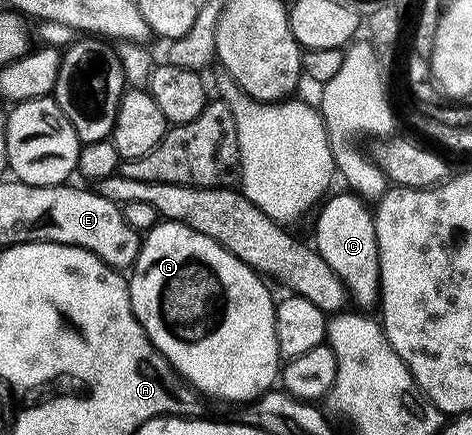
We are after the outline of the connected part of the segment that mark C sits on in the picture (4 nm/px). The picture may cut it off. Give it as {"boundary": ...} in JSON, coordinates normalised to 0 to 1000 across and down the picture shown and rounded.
{"boundary":[[[706,444],[684,467],[686,485],[669,510],[665,572],[682,589],[682,598],[691,598],[691,607],[699,607],[699,616],[708,616],[708,625],[737,667],[739,687],[752,701],[756,694],[765,715],[788,717],[784,713],[794,715],[805,701],[805,563],[797,494],[761,446],[727,444]]]}

